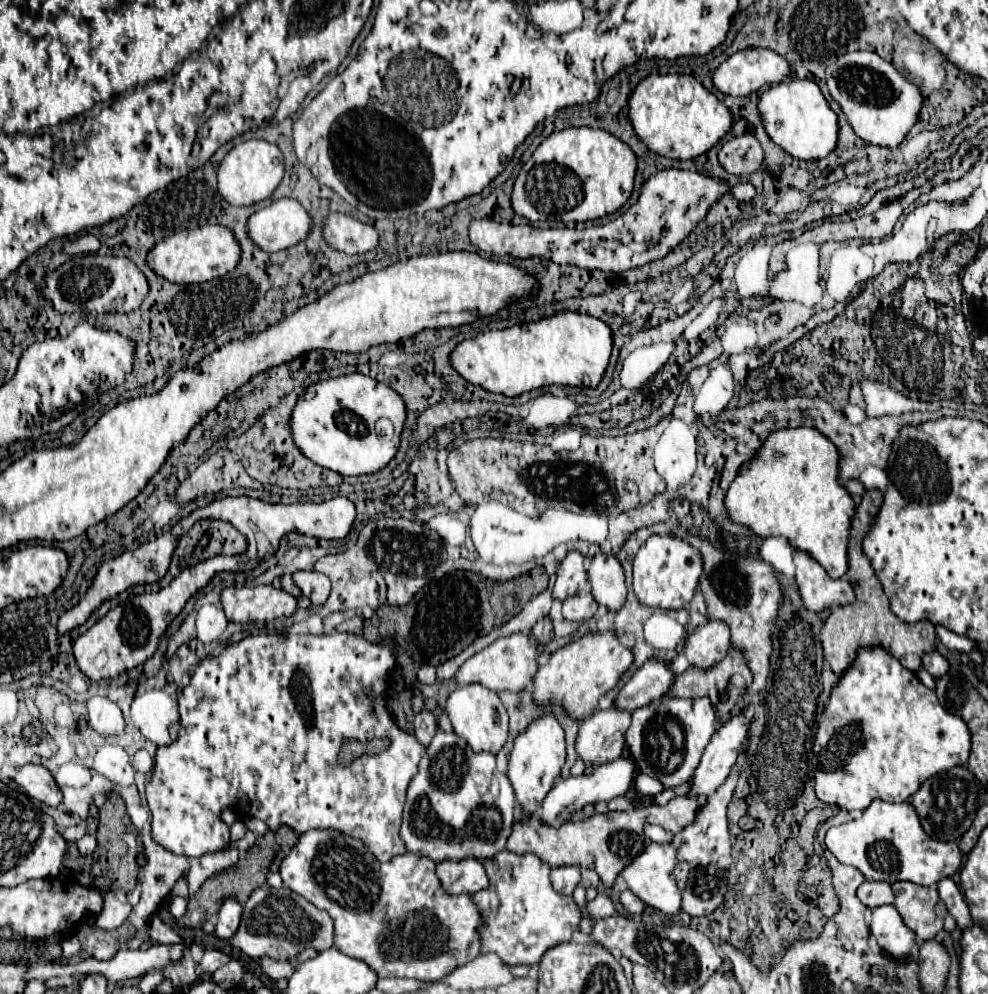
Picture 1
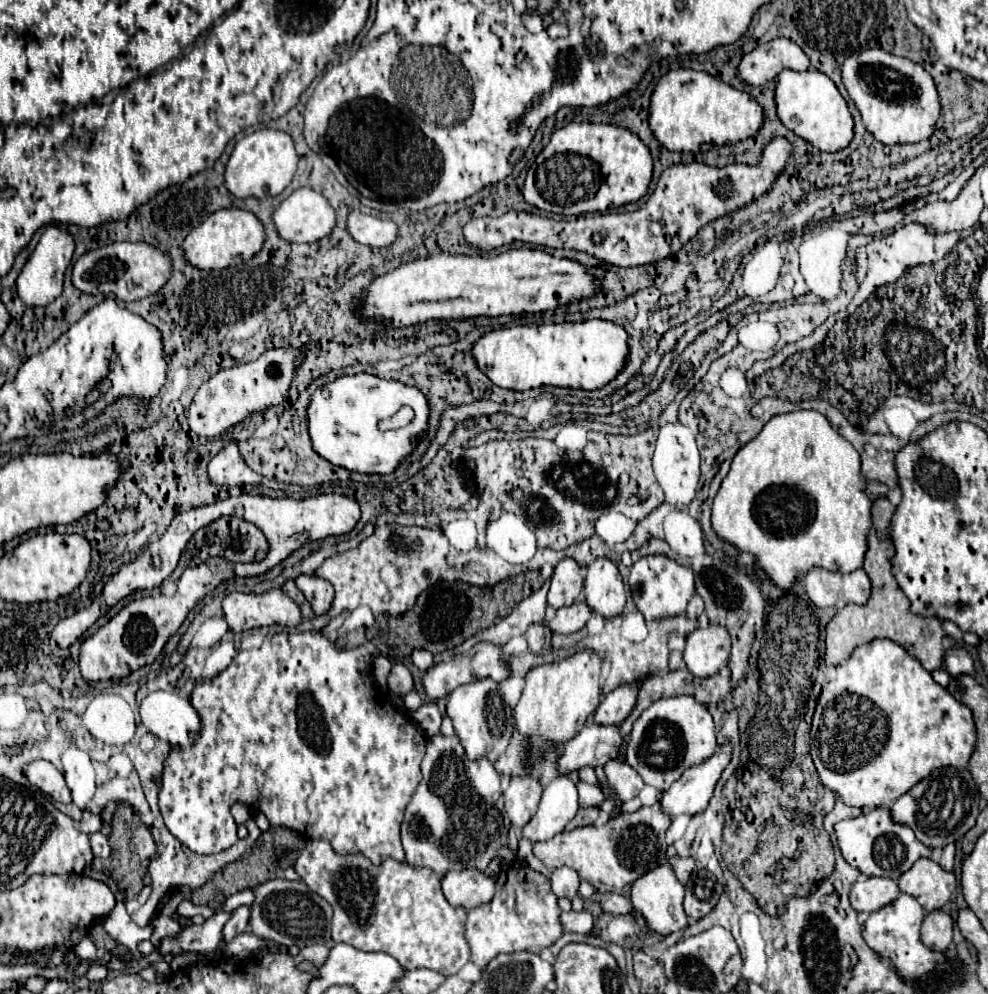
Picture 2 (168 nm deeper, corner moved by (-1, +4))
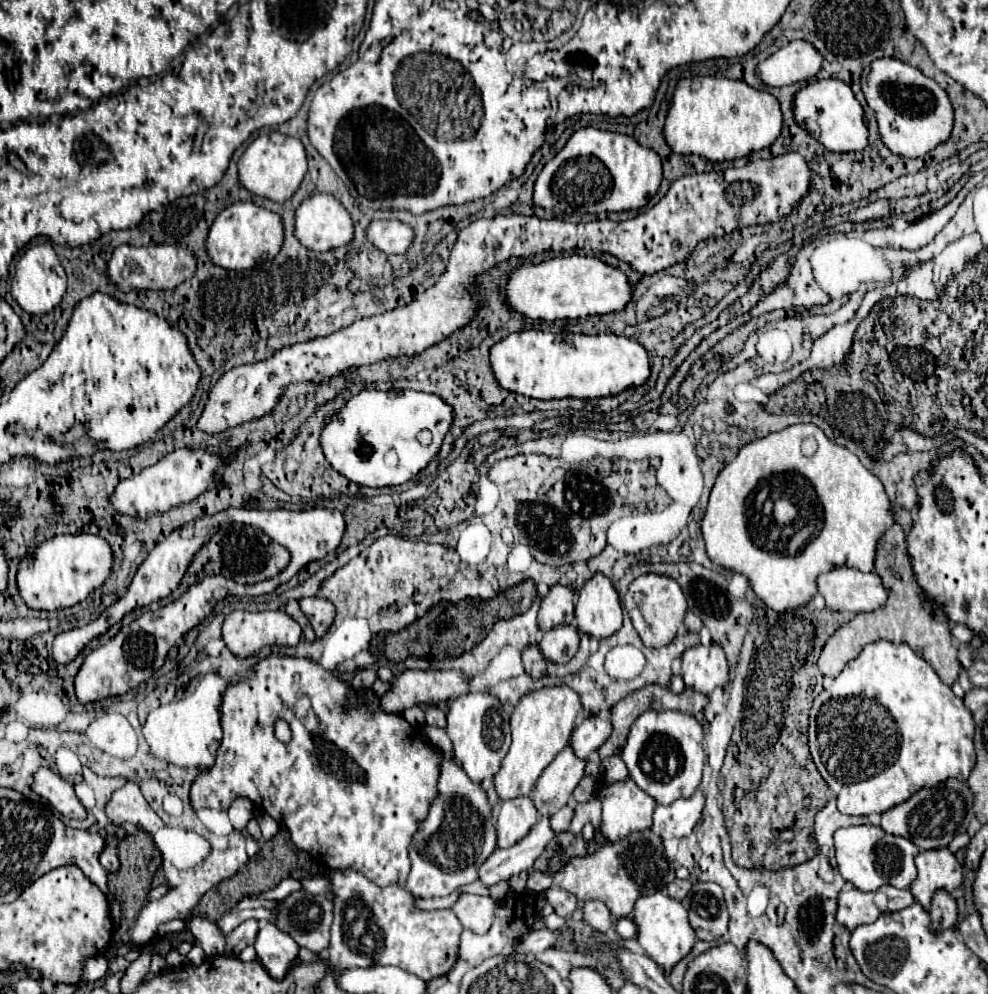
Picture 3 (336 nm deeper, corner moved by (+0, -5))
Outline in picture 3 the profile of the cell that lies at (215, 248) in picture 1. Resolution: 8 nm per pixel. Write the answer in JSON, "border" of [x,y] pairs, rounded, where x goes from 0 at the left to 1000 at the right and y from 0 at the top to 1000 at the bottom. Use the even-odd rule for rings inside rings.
{"border":[[[241,202],[229,208],[213,228],[211,236],[211,257],[217,267],[227,271],[253,271],[259,265],[279,259],[287,242],[287,222],[281,214],[271,212],[255,202]]]}

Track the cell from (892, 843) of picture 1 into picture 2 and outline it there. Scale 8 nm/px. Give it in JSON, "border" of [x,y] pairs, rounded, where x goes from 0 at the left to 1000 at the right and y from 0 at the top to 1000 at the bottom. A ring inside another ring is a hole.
{"border":[[[884,813],[880,817],[873,817],[867,823],[845,829],[845,841],[853,863],[863,873],[867,873],[871,879],[878,879],[878,881],[898,881],[906,885],[914,877],[918,877],[930,863],[934,861],[942,863],[944,859],[942,853],[938,853],[934,847],[928,845],[922,833],[902,825],[900,813]]]}

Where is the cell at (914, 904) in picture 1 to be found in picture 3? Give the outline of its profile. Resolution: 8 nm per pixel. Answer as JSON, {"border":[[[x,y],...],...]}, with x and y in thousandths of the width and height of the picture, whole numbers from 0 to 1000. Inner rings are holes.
{"border":[[[960,852],[939,854],[929,858],[927,872],[929,872],[929,882],[921,890],[921,894],[925,898],[925,904],[935,914],[941,914],[941,904],[945,896],[949,894],[966,896],[968,892],[974,890],[974,870]]]}

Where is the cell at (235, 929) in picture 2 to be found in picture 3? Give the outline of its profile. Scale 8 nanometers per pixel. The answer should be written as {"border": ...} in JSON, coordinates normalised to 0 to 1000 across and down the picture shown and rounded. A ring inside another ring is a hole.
{"border":[[[259,925],[247,927],[235,939],[231,939],[231,945],[229,945],[229,961],[237,961],[239,963],[247,953],[251,953],[251,951],[257,949],[257,943],[259,941],[261,941],[261,927]]]}

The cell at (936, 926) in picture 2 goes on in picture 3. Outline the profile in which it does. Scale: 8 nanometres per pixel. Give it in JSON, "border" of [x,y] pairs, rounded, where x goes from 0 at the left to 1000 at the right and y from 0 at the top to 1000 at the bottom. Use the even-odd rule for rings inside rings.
{"border":[[[949,894],[949,898],[945,898],[945,902],[943,902],[941,923],[943,923],[943,935],[947,935],[947,937],[966,933],[968,923],[970,923],[968,904],[960,896]]]}

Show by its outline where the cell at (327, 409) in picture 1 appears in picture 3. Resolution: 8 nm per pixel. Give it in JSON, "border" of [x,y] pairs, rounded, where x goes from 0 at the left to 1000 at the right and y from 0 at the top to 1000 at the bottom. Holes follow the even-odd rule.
{"border":[[[417,391],[364,393],[342,418],[334,420],[324,444],[334,468],[354,484],[370,490],[397,490],[421,480],[443,458],[457,422],[460,413],[455,407],[439,395]],[[427,432],[435,432],[439,438],[435,450],[427,450],[421,442]]]}

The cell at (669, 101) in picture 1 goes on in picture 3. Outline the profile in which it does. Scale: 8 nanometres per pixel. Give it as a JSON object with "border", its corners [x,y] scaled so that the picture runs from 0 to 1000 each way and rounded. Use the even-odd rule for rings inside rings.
{"border":[[[735,77],[690,79],[684,86],[684,92],[676,110],[674,126],[672,126],[674,142],[684,154],[702,154],[719,162],[749,160],[759,156],[761,152],[777,150],[789,138],[789,134],[791,134],[791,112],[789,112],[787,100],[777,92],[767,92],[759,88],[755,81],[735,79]]]}

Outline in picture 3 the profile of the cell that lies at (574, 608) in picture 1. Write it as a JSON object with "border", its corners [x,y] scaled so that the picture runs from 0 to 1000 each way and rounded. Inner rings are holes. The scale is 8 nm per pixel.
{"border":[[[571,629],[571,631],[561,631],[553,635],[545,647],[545,653],[549,653],[549,659],[553,661],[553,665],[573,669],[585,655],[585,647],[587,647],[585,631]]]}

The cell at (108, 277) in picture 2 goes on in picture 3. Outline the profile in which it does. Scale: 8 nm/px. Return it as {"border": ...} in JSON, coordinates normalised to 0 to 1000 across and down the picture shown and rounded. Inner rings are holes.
{"border":[[[121,246],[117,248],[111,265],[109,265],[109,277],[111,283],[117,285],[123,293],[132,291],[176,291],[184,283],[192,281],[198,271],[198,259],[192,255],[192,251],[182,246],[150,246],[150,248],[134,248],[134,246]],[[132,265],[138,265],[138,271],[132,271]]]}

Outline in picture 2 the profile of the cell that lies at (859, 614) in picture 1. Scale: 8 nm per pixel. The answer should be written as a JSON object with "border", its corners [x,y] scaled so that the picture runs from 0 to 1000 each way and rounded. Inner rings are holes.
{"border":[[[890,499],[884,503],[884,511],[882,511],[882,533],[878,537],[878,559],[873,565],[873,573],[878,575],[880,584],[882,584],[882,604],[876,610],[867,610],[867,608],[857,608],[855,612],[851,612],[841,626],[837,628],[837,640],[835,640],[835,668],[851,668],[853,664],[857,664],[861,660],[861,656],[876,646],[888,644],[888,642],[900,642],[906,644],[910,650],[918,652],[918,656],[922,656],[922,660],[926,660],[934,672],[938,672],[938,676],[944,676],[948,672],[952,672],[952,664],[954,664],[954,634],[952,634],[952,626],[948,622],[932,622],[928,618],[924,618],[920,614],[920,604],[916,602],[916,598],[910,594],[904,577],[902,577],[902,559],[904,559],[904,547],[900,545],[898,533],[900,533],[900,525],[904,519],[906,511],[904,507]],[[940,626],[944,632],[944,638],[940,640],[940,644],[932,638],[932,630]]]}

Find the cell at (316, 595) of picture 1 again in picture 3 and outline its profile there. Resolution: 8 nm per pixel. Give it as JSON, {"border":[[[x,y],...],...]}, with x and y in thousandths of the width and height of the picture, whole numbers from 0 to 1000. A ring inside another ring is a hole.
{"border":[[[326,601],[304,603],[304,613],[312,621],[320,641],[326,641],[332,635],[332,631],[338,625],[338,619],[340,619],[338,609],[332,603],[326,603]]]}

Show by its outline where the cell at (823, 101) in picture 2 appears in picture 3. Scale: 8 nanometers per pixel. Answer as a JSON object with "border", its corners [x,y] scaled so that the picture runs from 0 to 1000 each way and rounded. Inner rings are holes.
{"border":[[[828,79],[818,84],[814,90],[806,94],[806,122],[814,126],[818,132],[822,130],[824,138],[840,152],[858,154],[870,152],[879,146],[879,128],[874,122],[874,108],[864,98],[860,86],[848,79]]]}

